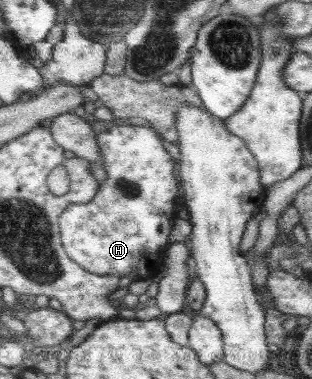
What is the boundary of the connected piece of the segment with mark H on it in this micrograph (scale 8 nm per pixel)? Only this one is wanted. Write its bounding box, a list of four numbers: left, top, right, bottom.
[59,126,181,279]

